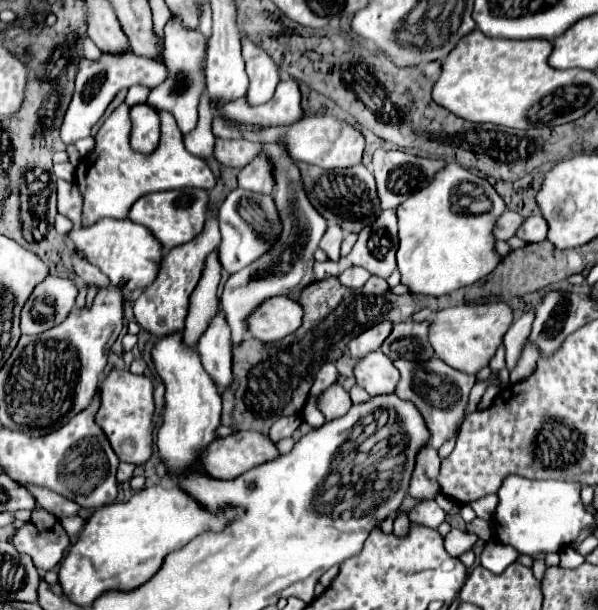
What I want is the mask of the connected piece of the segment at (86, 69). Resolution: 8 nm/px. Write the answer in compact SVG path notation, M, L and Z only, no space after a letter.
M132 51L120 53L120 55L102 53L98 61L90 61L90 59L80 61L80 73L76 77L76 91L74 91L72 103L66 111L66 117L60 129L62 141L70 145L70 143L76 143L78 139L88 137L90 129L98 123L98 119L104 115L106 107L110 105L110 101L120 89L128 89L132 85L144 85L148 89L154 89L162 85L166 77L168 77L168 69L162 63L148 61L146 57L136 57Z

